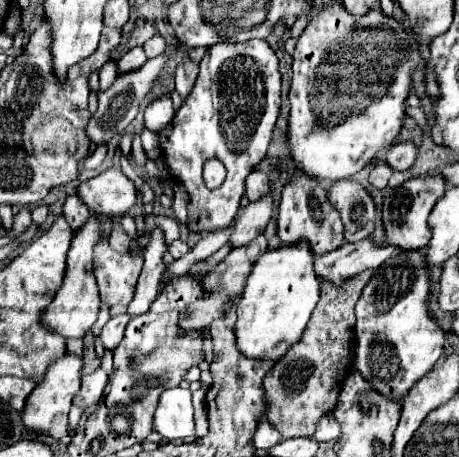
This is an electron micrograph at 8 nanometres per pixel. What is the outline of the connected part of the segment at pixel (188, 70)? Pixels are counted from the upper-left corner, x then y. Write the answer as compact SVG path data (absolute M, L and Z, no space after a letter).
M185 61L177 67L175 85L177 85L177 93L183 97L183 101L191 93L193 85L195 85L195 79L197 79L197 73L199 73L199 65L193 63L193 61Z

